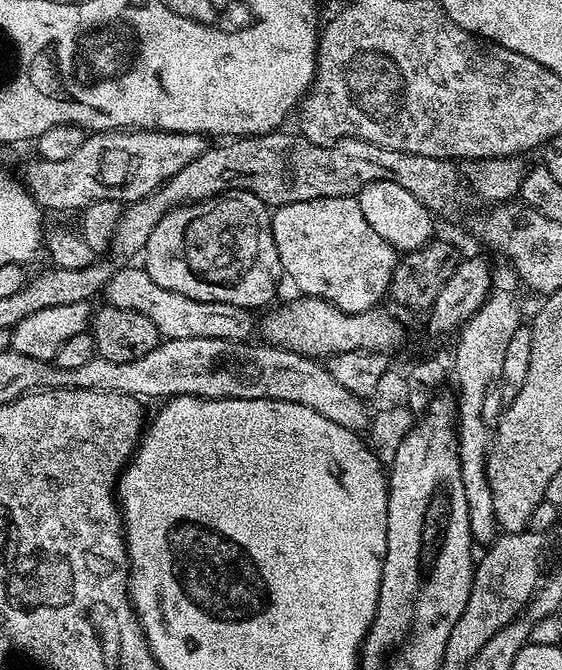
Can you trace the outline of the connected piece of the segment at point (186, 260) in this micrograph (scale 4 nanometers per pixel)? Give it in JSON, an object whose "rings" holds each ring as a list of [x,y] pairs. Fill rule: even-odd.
{"rings":[[[233,190],[221,192],[208,200],[200,200],[197,204],[184,204],[170,210],[162,218],[162,222],[154,226],[154,234],[150,234],[146,242],[142,253],[142,267],[150,274],[150,278],[154,278],[154,282],[158,282],[158,286],[166,286],[166,290],[186,294],[186,298],[202,302],[222,302],[249,310],[260,307],[263,309],[273,303],[271,300],[276,296],[276,287],[282,281],[269,205],[254,198],[254,194]]]}

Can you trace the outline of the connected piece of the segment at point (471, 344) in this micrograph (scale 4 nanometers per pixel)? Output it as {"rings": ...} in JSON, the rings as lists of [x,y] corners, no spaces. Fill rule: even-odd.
{"rings":[[[505,266],[505,268],[497,267],[492,274],[492,291],[488,294],[488,299],[484,301],[484,304],[479,308],[468,321],[462,325],[459,329],[456,340],[456,357],[450,360],[451,367],[456,367],[456,388],[460,391],[460,396],[455,397],[456,402],[456,415],[458,417],[458,439],[460,441],[460,469],[462,470],[462,490],[466,490],[466,506],[468,507],[468,513],[470,514],[470,530],[472,531],[472,539],[477,545],[487,546],[496,539],[498,535],[498,525],[496,522],[496,514],[494,512],[494,494],[490,490],[490,482],[488,481],[488,451],[492,448],[492,439],[496,433],[496,427],[500,421],[500,413],[504,411],[506,402],[502,398],[502,390],[500,389],[500,383],[502,382],[502,361],[506,359],[506,346],[510,342],[510,338],[514,338],[514,330],[518,330],[522,326],[522,320],[520,320],[520,304],[516,301],[516,284],[518,288],[518,277],[516,275],[515,268],[511,266]]]}

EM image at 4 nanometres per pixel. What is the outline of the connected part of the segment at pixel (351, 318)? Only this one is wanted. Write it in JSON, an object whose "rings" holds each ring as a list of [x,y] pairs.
{"rings":[[[297,295],[295,299],[290,301],[289,304],[282,305],[281,308],[273,307],[268,310],[273,310],[273,312],[265,311],[263,313],[263,315],[265,314],[264,321],[261,324],[259,321],[258,332],[264,335],[261,337],[267,343],[275,344],[278,348],[294,350],[303,356],[327,358],[343,352],[383,352],[388,354],[391,353],[391,348],[398,347],[404,340],[403,326],[390,313],[383,312],[383,307],[377,306],[365,312],[343,312],[338,310],[338,306],[334,306],[317,296]]]}

